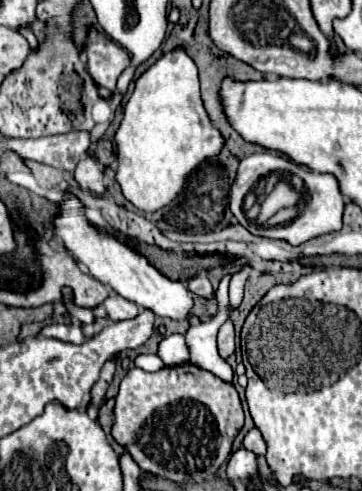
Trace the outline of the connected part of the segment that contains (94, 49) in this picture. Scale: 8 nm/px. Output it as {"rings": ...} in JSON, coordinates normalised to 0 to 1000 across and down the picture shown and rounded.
{"rings":[[[249,65],[254,90],[238,98],[243,106],[243,147],[254,159],[293,183],[320,183],[320,159],[359,134],[359,114],[343,98],[309,86],[293,69]]]}

